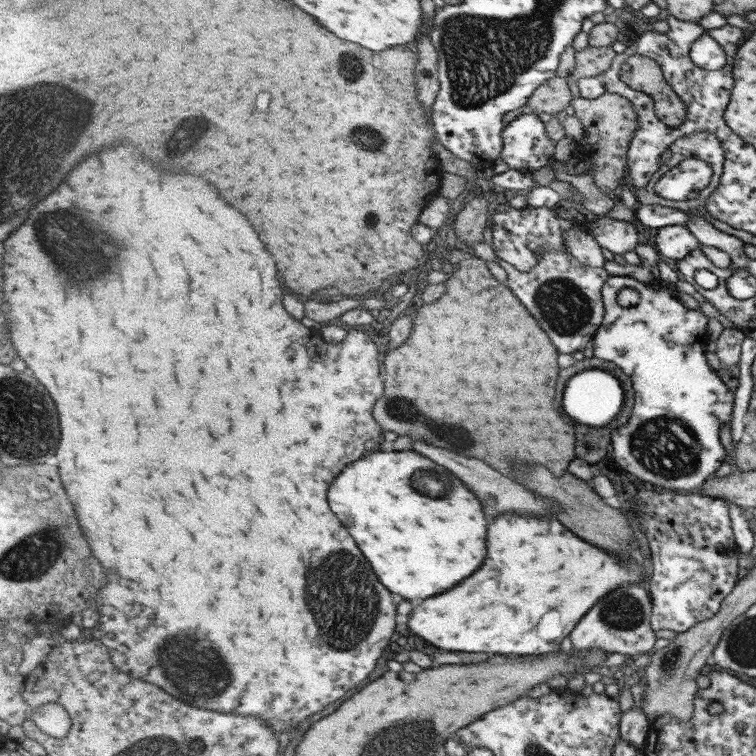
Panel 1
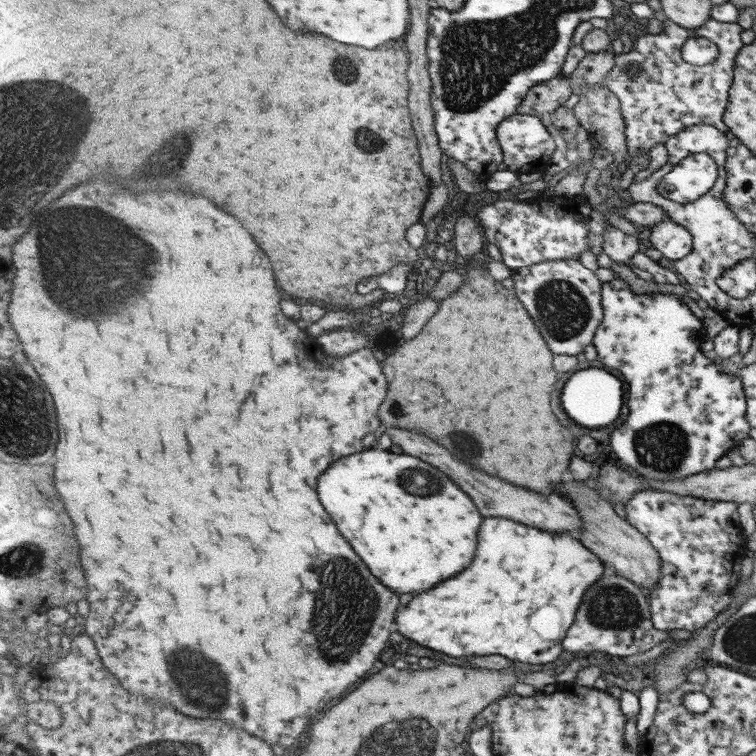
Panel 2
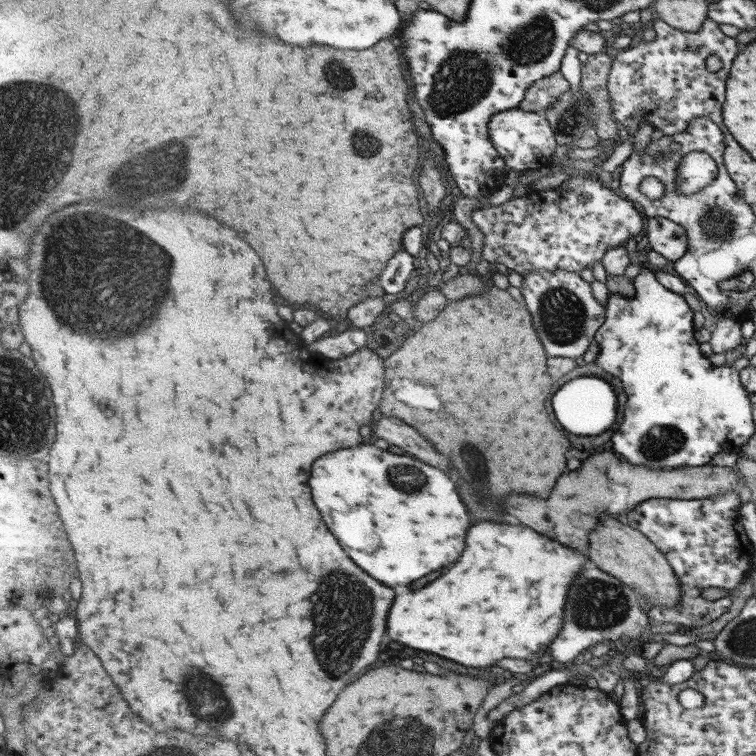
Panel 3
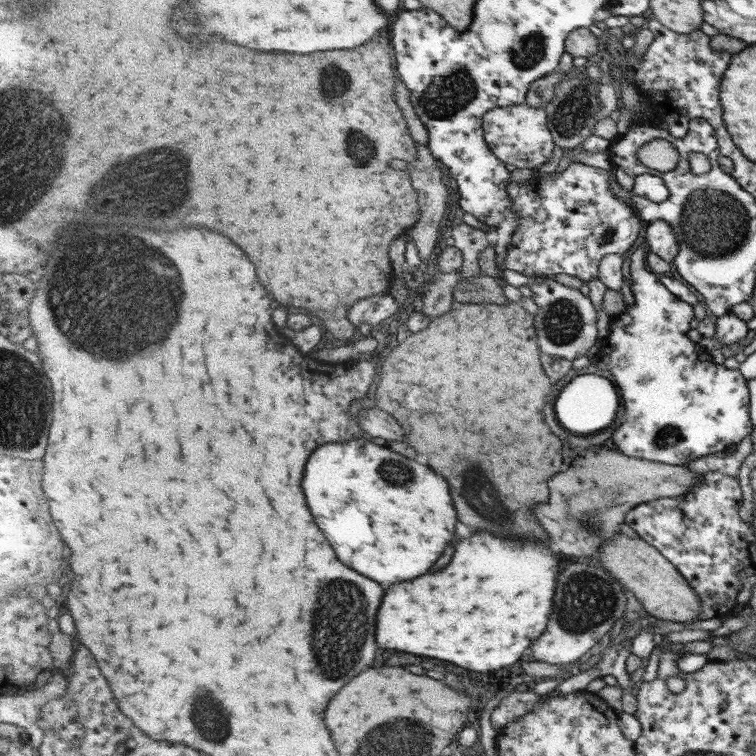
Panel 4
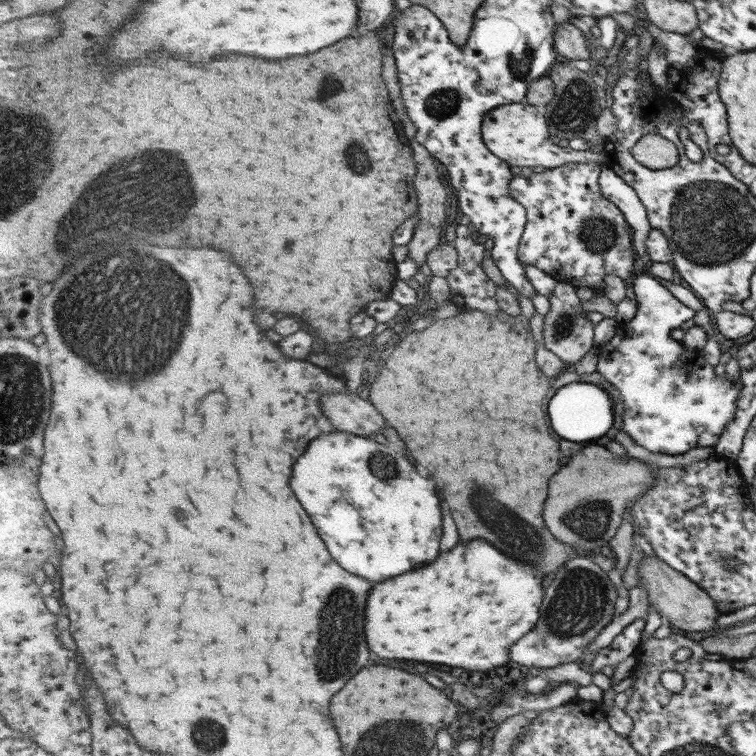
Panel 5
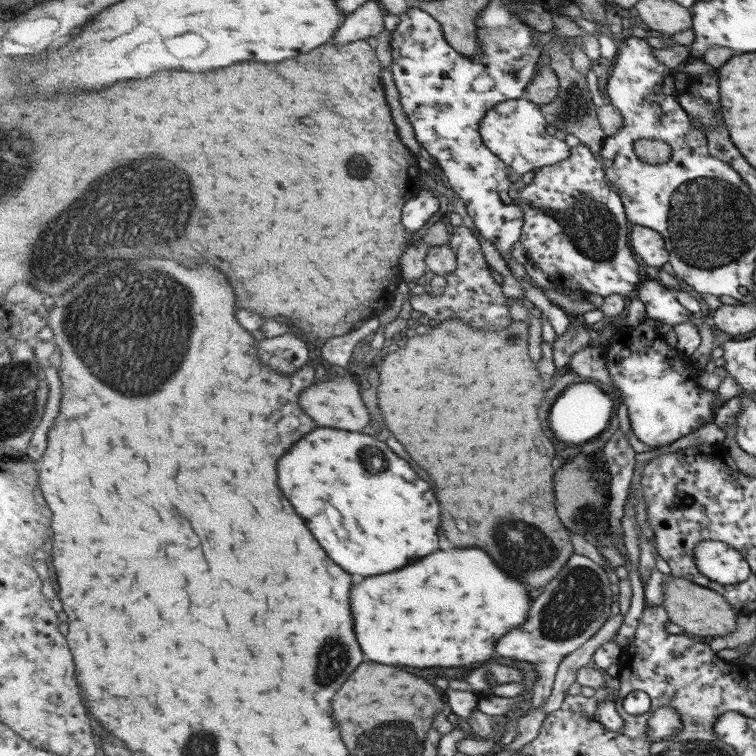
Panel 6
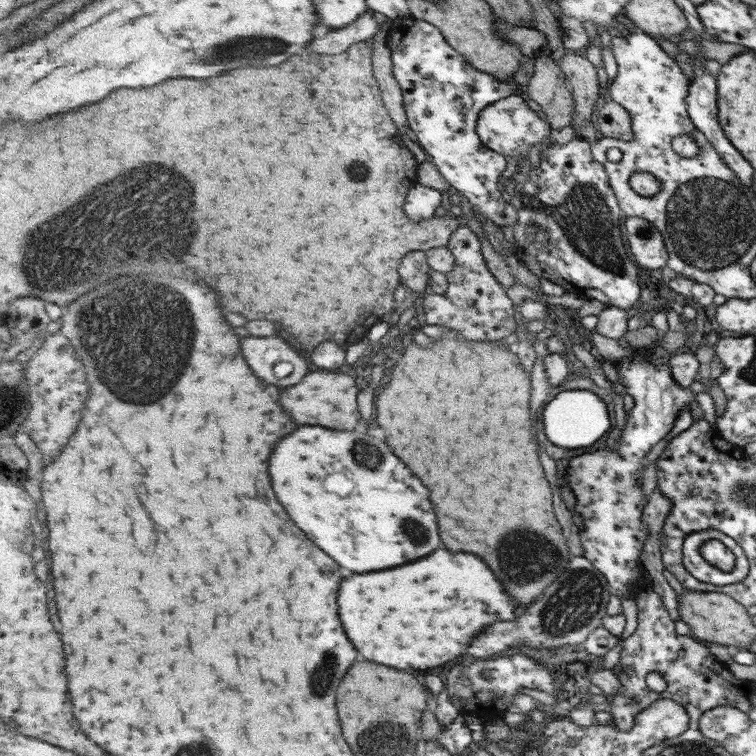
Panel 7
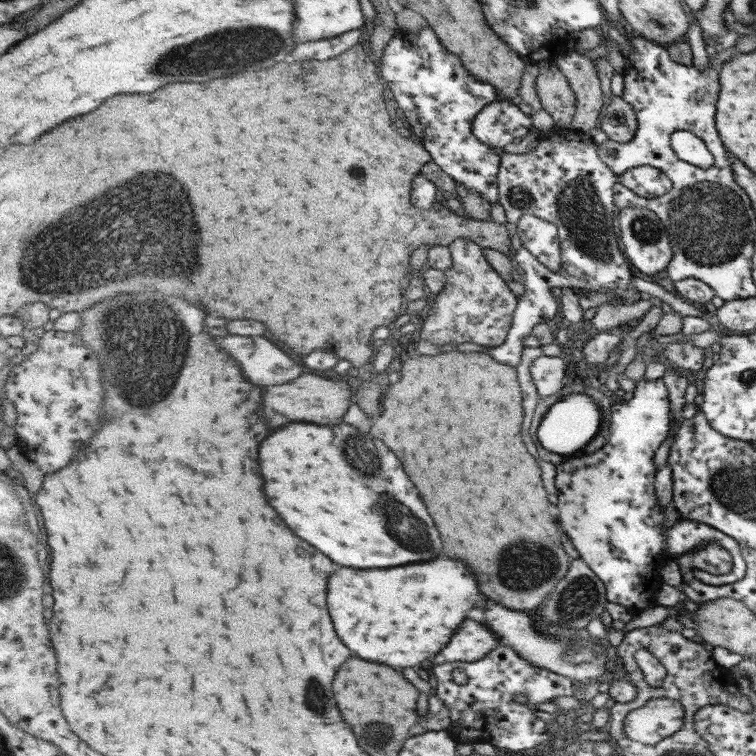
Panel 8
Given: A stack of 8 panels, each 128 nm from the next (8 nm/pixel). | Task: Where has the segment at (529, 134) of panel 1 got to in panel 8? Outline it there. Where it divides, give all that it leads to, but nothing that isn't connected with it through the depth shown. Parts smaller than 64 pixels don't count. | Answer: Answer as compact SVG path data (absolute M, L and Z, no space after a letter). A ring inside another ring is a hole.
M499 98L488 104L474 122L475 136L498 151L503 146L523 138L529 131L535 131L531 114L525 114L509 99Z

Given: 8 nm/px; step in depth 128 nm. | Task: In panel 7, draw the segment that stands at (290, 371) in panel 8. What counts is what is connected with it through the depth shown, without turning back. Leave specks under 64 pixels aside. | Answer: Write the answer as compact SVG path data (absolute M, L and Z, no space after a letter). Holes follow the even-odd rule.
M279 336L245 338L243 352L247 352L247 360L251 368L255 368L255 372L259 372L259 376L263 376L263 380L271 384L293 386L293 384L299 384L301 378L311 372L312 367L309 367L309 362L289 342L285 342ZM279 362L295 364L295 372L285 378L277 378L275 366Z

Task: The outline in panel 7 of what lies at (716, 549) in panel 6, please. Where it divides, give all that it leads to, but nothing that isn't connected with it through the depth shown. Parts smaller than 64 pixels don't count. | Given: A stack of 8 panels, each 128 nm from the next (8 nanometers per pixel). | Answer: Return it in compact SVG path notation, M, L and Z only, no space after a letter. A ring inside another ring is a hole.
M713 529L700 530L686 538L684 543L684 565L700 581L719 586L743 583L748 573L747 556L742 545L728 534ZM708 540L720 540L734 552L737 558L737 565L731 572L725 572L705 560L701 549Z

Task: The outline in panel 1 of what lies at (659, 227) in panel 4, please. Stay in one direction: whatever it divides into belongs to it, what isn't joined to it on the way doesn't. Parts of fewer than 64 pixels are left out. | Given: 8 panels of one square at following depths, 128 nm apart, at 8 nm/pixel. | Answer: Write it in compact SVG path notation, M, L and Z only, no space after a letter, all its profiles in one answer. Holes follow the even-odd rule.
M683 225L665 226L653 232L652 236L658 251L676 261L683 260L700 247L695 233Z

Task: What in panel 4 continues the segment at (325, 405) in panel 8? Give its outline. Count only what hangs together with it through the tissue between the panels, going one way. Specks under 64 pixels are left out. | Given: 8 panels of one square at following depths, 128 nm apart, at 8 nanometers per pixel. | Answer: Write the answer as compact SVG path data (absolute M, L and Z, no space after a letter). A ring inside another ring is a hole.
M363 410L359 422L369 439L377 437L385 440L405 440L403 426L383 410Z

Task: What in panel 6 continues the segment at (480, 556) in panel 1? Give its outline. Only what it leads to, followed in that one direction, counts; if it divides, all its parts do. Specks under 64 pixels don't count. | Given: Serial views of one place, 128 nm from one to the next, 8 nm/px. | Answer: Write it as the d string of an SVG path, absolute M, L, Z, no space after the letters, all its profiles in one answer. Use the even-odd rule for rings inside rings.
M315 428L311 436L305 436L283 456L279 484L283 484L283 492L291 496L295 508L307 516L307 524L311 524L327 554L351 574L393 572L439 550L441 504L431 484L373 436Z

